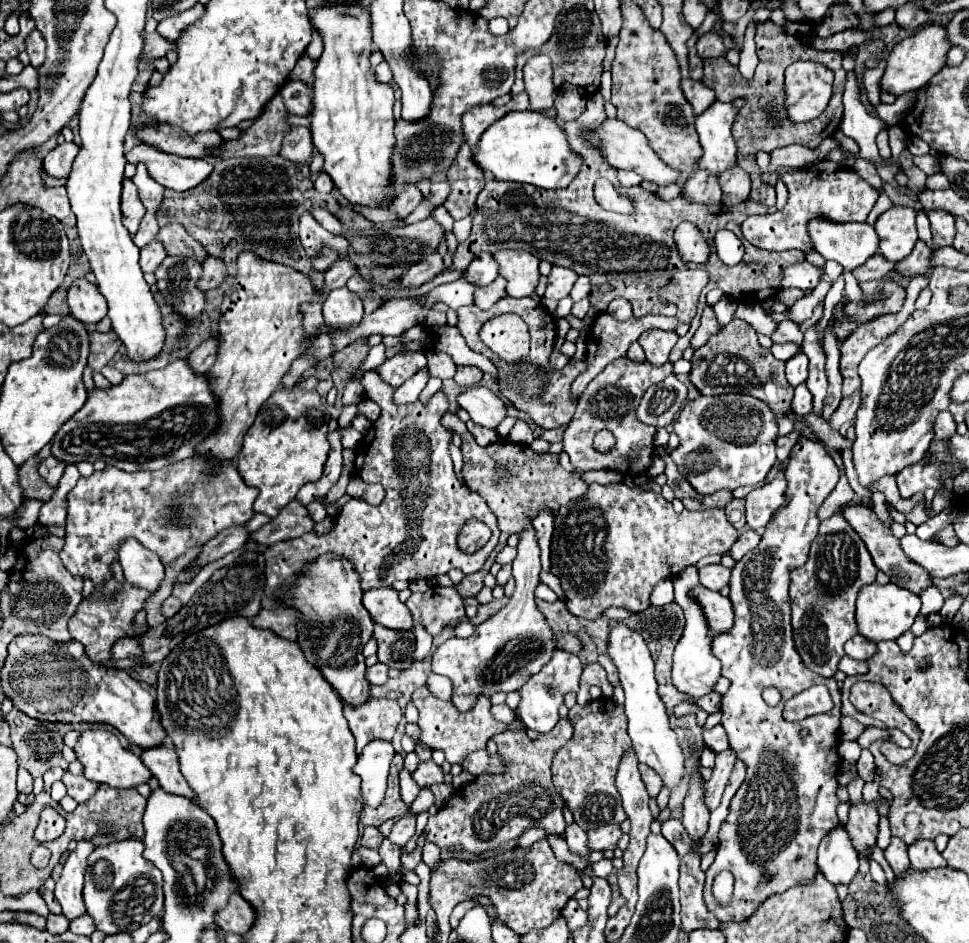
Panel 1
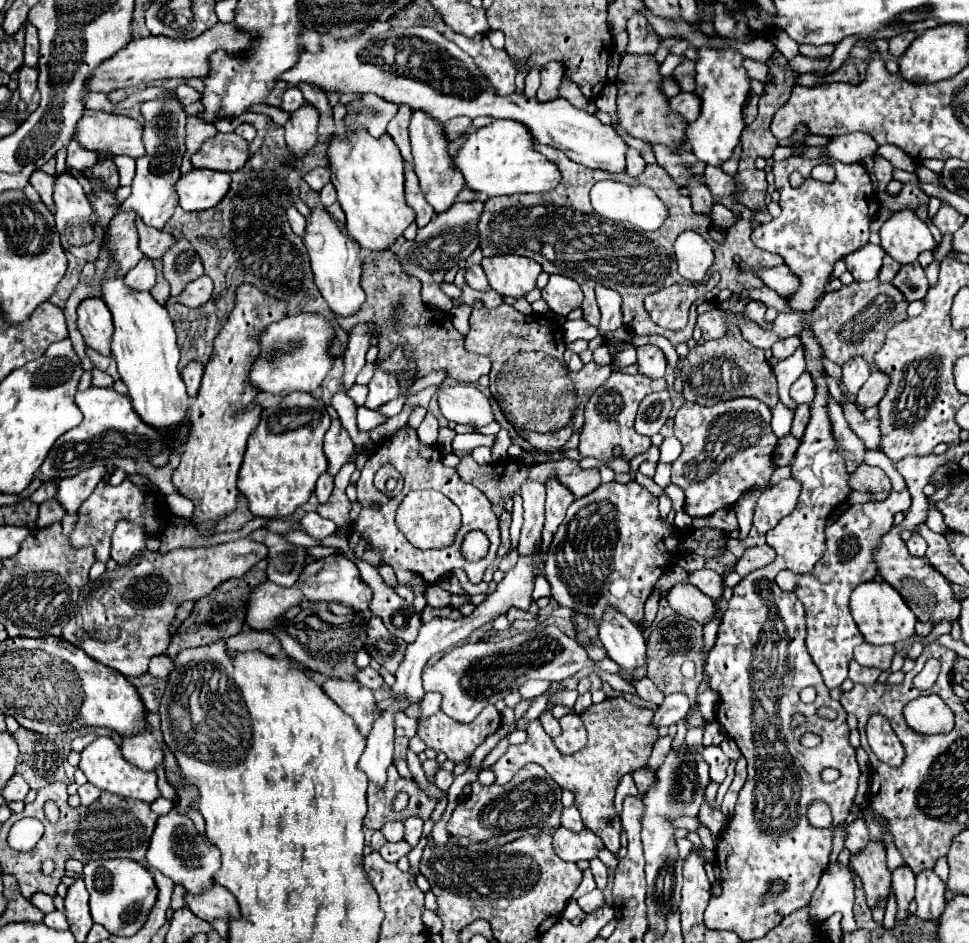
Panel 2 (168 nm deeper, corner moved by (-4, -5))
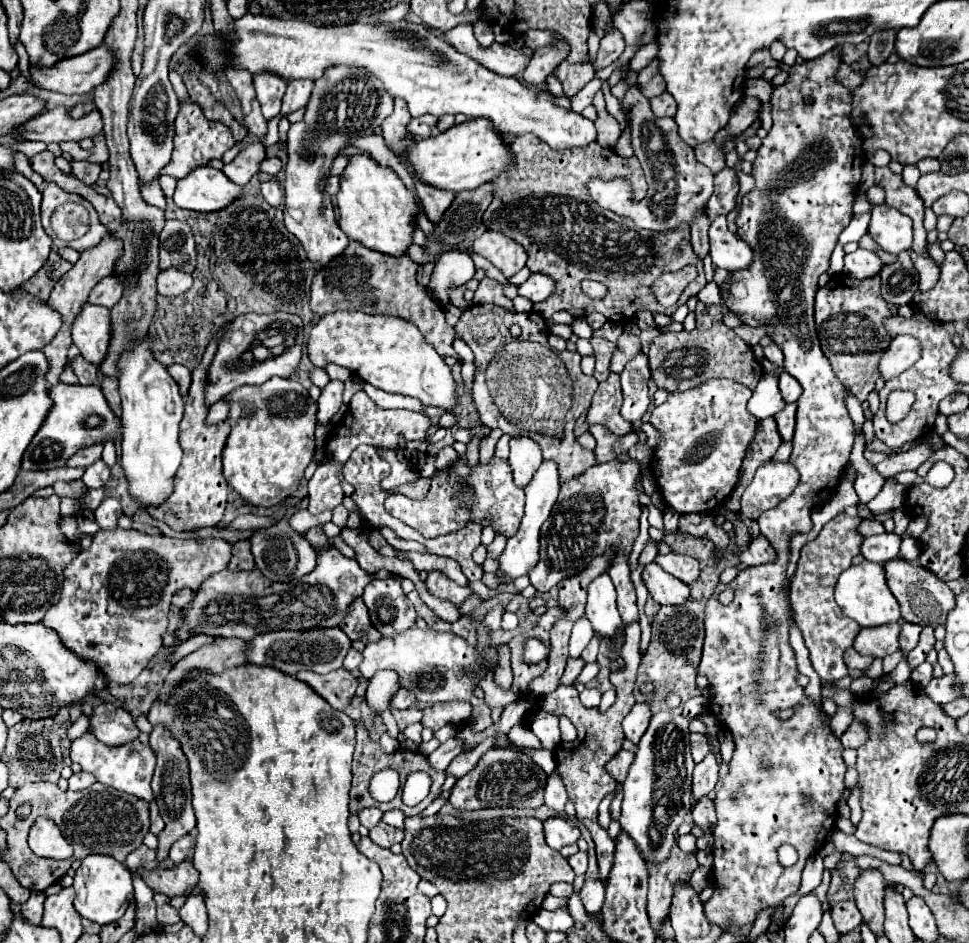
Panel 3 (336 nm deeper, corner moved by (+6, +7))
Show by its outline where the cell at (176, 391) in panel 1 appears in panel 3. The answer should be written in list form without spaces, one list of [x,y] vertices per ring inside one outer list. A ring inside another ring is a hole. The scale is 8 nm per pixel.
[[[56,383],[54,387],[50,387],[50,397],[54,397],[54,409],[50,409],[50,415],[42,423],[42,429],[38,431],[38,435],[34,435],[30,449],[26,449],[22,457],[24,471],[46,471],[62,467],[66,459],[76,451],[106,443],[108,439],[114,441],[118,435],[122,435],[122,419],[110,409],[98,385]]]

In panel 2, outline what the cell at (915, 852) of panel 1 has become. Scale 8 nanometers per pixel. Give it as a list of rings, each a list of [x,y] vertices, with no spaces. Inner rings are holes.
[[[922,871],[916,877],[916,917],[922,921],[938,923],[940,913],[944,911],[944,881],[934,871]]]

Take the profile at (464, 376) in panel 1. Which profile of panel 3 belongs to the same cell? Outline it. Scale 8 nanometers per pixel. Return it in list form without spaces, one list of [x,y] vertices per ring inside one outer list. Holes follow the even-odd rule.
[[[350,241],[342,257],[336,257],[334,263],[330,263],[326,269],[318,271],[312,283],[312,299],[310,309],[316,315],[326,315],[334,311],[362,311],[368,315],[392,315],[410,321],[420,329],[420,333],[426,337],[426,341],[434,347],[434,351],[440,357],[454,357],[458,363],[462,359],[452,349],[454,339],[454,327],[446,323],[444,309],[438,305],[426,287],[422,287],[416,281],[418,263],[412,261],[408,255],[390,257],[378,251],[370,251],[364,245],[358,245],[356,241]]]

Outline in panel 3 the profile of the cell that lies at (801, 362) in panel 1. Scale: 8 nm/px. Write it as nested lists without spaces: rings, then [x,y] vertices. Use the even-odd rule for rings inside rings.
[[[782,373],[780,375],[780,391],[782,391],[782,397],[786,403],[792,403],[792,401],[798,401],[798,397],[802,395],[802,387],[798,385],[798,381],[790,375],[790,373]]]

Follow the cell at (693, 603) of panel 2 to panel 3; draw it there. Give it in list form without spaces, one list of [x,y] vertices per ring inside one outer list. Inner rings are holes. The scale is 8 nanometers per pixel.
[[[648,563],[642,571],[642,577],[648,593],[660,605],[682,605],[690,597],[690,587],[666,573],[658,563]]]

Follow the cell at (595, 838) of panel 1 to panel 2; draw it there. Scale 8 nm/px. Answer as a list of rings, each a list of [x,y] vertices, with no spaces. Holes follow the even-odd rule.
[[[564,827],[556,829],[554,833],[554,851],[562,861],[580,861],[580,859],[594,859],[602,849],[602,841],[590,829],[580,833],[572,833]]]

